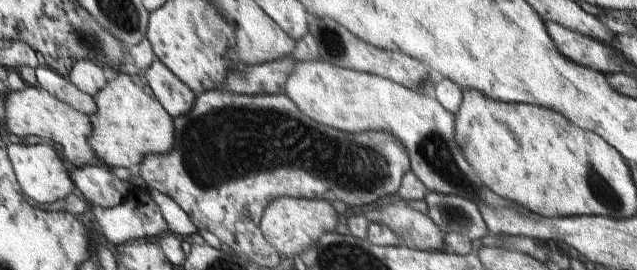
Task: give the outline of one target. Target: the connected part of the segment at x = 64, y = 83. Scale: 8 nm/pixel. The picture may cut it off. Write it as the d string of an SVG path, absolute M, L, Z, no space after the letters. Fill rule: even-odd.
M36 67L34 69L36 73L36 81L38 81L38 87L46 89L50 95L54 95L58 101L62 101L64 105L70 105L72 109L76 111L82 111L84 115L92 115L96 109L94 105L94 99L86 93L82 93L80 89L76 89L66 77L62 77L60 73L52 71L50 67Z

